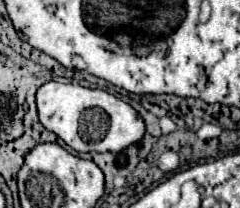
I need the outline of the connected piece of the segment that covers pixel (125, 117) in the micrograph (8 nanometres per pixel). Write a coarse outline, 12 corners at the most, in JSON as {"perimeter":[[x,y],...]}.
{"perimeter":[[48,81],[40,123],[78,153],[120,153],[142,117],[102,89]]}

